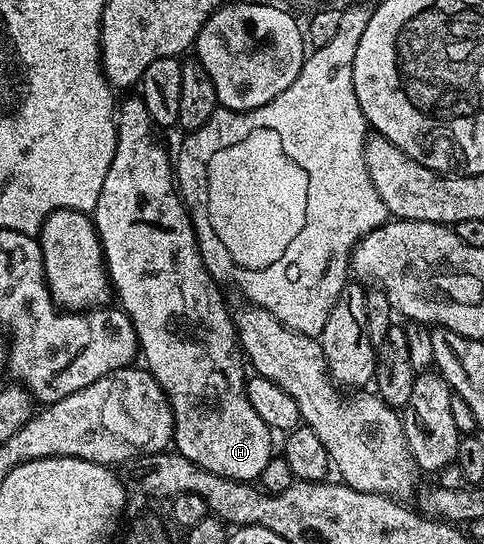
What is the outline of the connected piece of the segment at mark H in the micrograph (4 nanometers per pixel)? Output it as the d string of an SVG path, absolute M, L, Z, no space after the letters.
M142 97L127 99L124 103L122 100L118 104L115 125L115 156L109 165L109 173L105 173L105 185L101 185L101 197L97 197L97 205L93 212L95 231L99 234L99 244L103 250L103 265L108 279L111 280L114 298L116 300L119 298L117 300L118 306L133 321L133 329L139 338L141 359L144 359L142 362L167 395L175 422L174 450L209 473L215 473L229 479L255 481L262 476L265 465L269 465L269 461L273 457L273 451L271 451L273 431L272 428L265 425L265 421L261 421L261 417L257 417L253 405L249 405L247 379L245 374L243 375L245 359L235 337L232 312L230 310L227 312L227 307L223 304L223 295L219 292L221 290L220 284L207 272L207 266L203 264L203 254L199 251L199 239L195 235L194 225L191 224L191 212L187 210L187 204L183 202L180 192L177 190L177 175L173 170L172 152L171 155L167 152L167 147L159 140L158 133L160 134L157 125L153 121L153 117L149 117L149 109L145 109L145 101Z

